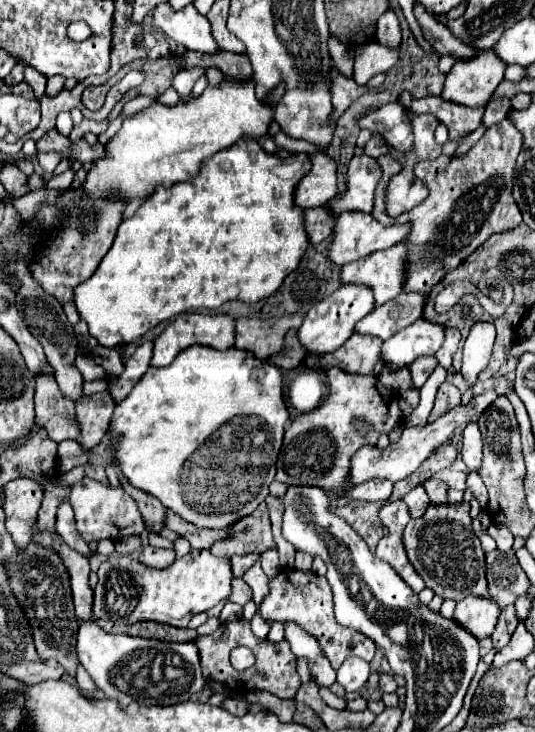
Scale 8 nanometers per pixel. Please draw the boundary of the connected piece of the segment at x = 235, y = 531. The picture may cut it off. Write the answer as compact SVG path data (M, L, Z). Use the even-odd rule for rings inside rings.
M260 503L258 509L230 525L228 537L224 541L216 541L212 545L210 553L216 557L232 557L232 555L246 555L250 551L262 553L266 549L274 547L272 531L270 531L270 519L266 503Z

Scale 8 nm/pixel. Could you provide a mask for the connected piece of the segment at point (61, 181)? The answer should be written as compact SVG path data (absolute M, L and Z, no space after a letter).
M32 160L32 163L34 164L35 170L34 172L40 175L46 182L46 188L47 190L51 189L64 189L66 187L69 187L71 183L73 182L75 171L70 167L68 170L66 170L62 175L59 176L51 176L48 173L44 172L41 167L36 164L35 160Z

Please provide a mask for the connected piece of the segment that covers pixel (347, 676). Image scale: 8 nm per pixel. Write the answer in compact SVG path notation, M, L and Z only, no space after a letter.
M348 657L340 669L338 669L338 683L350 693L350 691L360 691L364 687L364 683L368 681L370 669L368 663L360 657Z

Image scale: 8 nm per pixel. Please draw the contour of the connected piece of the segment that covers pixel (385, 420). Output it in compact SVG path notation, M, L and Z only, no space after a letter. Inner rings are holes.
M330 367L326 377L326 401L318 409L294 417L288 431L284 433L284 445L276 463L276 481L286 485L314 485L344 497L354 487L350 481L350 461L354 453L364 445L376 445L382 433L390 435L390 431L402 423L404 415L400 407L394 405L394 393L384 389L378 377L344 373L340 367ZM382 393L390 393L392 397L384 399ZM352 417L364 417L366 421L374 423L374 431L366 437L360 437L350 425Z

